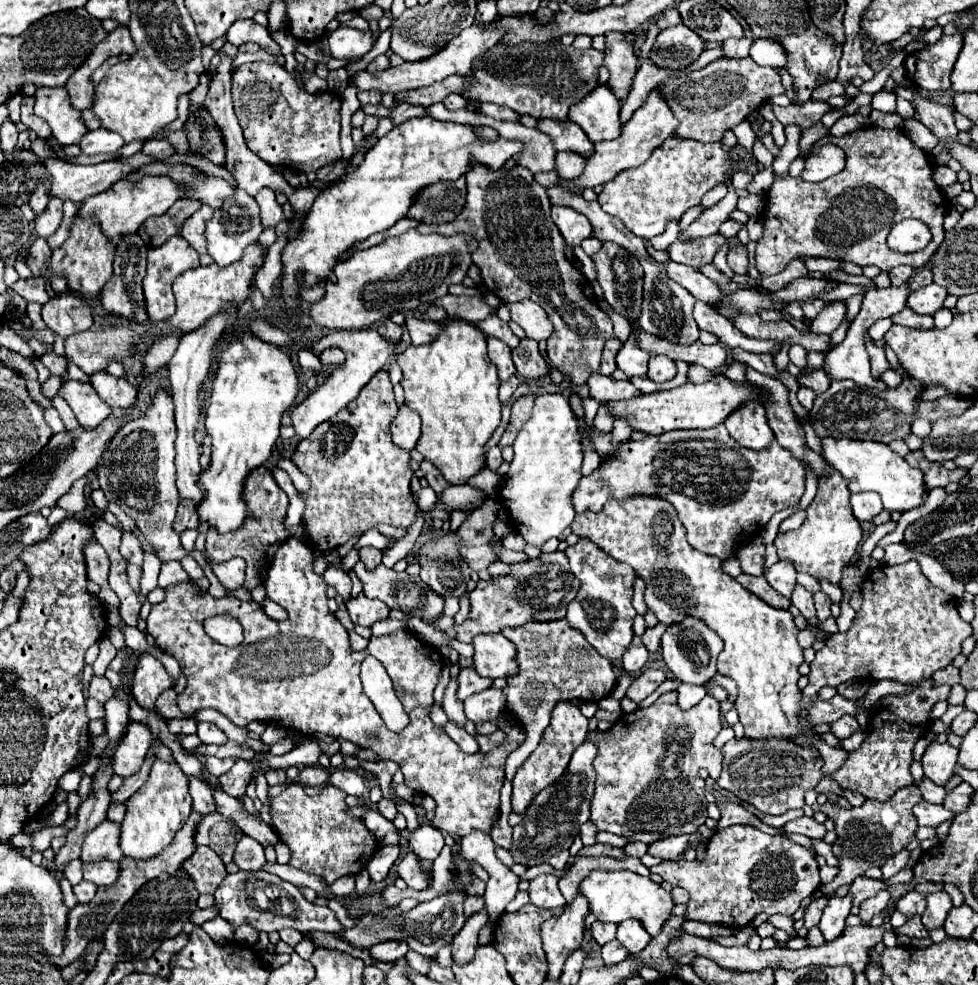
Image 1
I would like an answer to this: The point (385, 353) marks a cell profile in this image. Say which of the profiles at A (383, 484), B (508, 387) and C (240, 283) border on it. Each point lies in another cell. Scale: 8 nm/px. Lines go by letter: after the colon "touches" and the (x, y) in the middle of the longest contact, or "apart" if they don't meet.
A: touches (344, 406)
B: apart
C: apart

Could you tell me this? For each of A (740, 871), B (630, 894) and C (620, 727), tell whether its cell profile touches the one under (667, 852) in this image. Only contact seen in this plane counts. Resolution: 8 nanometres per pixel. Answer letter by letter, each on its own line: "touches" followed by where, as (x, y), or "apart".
A: touches (673, 859)
B: apart
C: touches (670, 836)

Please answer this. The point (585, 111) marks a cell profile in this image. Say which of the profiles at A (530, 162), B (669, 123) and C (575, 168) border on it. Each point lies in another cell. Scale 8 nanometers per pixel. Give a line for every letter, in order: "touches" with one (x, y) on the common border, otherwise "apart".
A: apart
B: touches (612, 138)
C: apart

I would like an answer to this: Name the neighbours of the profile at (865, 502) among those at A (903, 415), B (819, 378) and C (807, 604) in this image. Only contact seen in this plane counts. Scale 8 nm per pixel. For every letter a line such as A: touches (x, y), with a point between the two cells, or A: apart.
A: apart
B: apart
C: apart

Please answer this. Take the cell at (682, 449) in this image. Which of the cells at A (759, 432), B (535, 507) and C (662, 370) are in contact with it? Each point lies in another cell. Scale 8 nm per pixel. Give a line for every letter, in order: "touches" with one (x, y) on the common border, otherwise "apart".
A: touches (744, 446)
B: touches (571, 495)
C: apart

